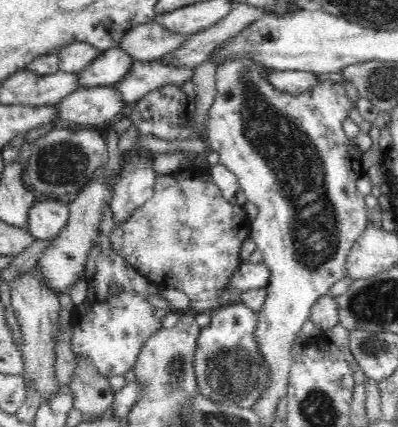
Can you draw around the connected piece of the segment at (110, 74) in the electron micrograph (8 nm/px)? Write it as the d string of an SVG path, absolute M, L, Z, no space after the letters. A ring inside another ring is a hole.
M119 47L107 49L77 72L78 85L80 88L113 85L127 76L135 61L132 55Z

